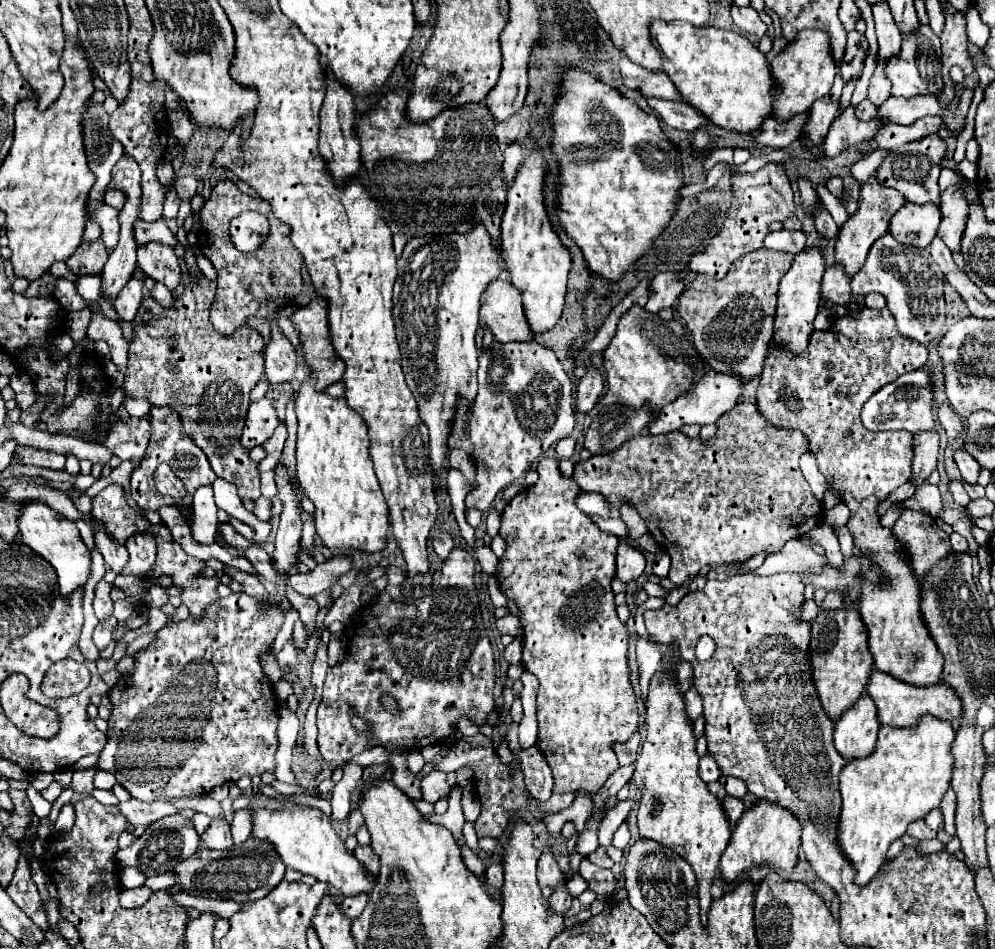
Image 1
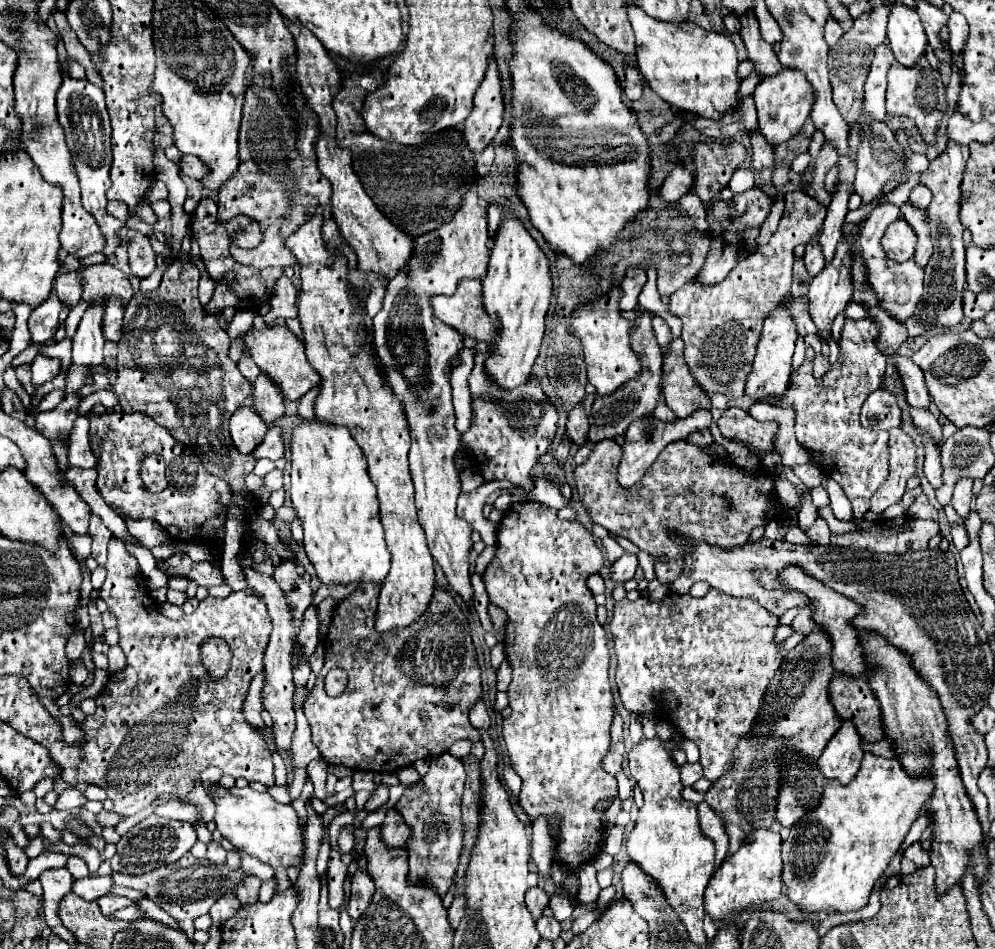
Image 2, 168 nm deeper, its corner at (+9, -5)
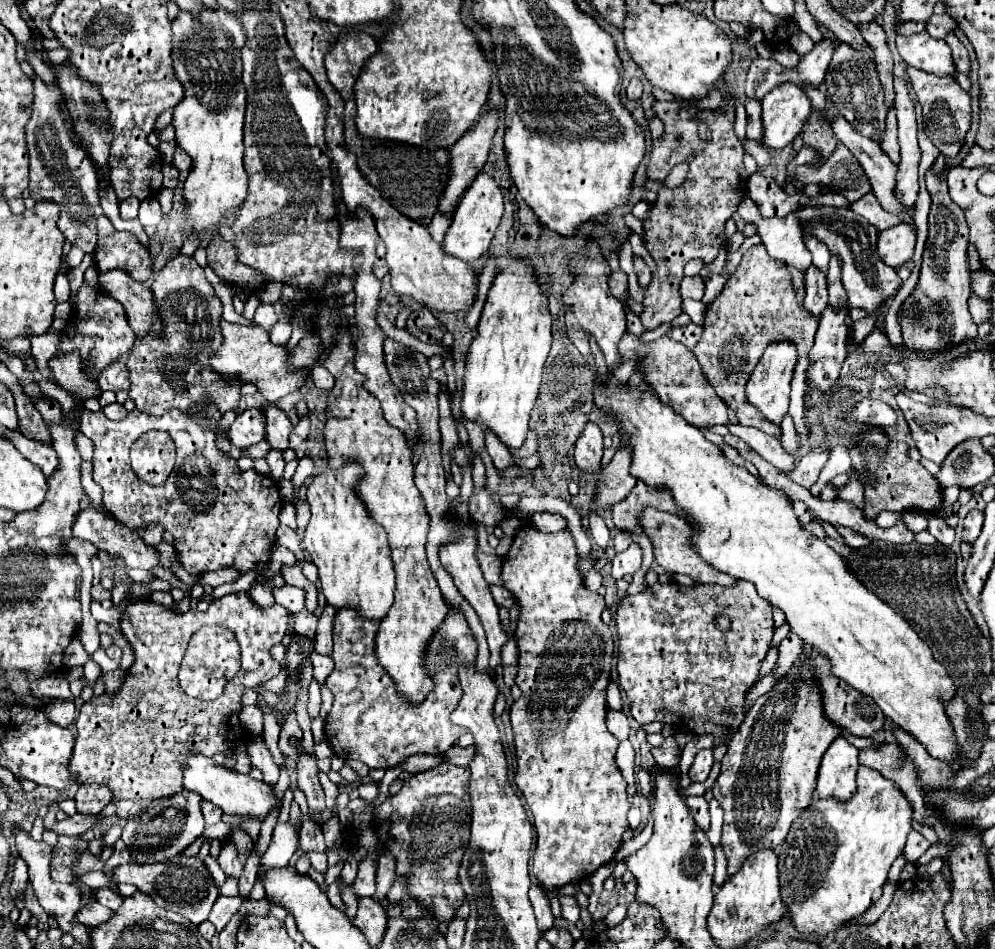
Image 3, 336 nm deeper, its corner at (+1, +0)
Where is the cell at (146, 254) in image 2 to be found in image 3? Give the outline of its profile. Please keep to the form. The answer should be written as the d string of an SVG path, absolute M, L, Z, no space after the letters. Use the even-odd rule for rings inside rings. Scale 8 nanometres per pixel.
M100 215L96 221L98 227L98 247L94 259L98 269L124 269L136 281L146 281L152 275L152 255L150 249L144 249L136 237L128 231L116 231L106 215Z

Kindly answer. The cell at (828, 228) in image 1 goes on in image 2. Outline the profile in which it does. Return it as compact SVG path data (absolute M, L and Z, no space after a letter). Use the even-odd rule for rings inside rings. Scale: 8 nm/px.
M806 246L806 254L804 254L804 266L810 274L810 278L814 278L822 268L824 268L824 256L820 254L820 246Z

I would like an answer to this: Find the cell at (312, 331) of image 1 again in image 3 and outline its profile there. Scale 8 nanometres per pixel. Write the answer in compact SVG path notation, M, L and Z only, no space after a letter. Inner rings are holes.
M222 319L220 327L222 327L224 343L210 361L216 371L238 377L244 383L248 383L248 381L256 383L258 391L270 403L276 403L284 395L300 391L306 385L308 369L290 365L292 351L288 347L288 343L284 343L284 345L272 343L270 333L264 327L258 327L258 325L232 325L232 323L226 323Z

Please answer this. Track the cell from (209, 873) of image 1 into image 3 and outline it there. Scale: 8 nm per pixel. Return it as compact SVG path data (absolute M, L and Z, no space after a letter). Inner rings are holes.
M198 855L192 857L176 857L168 863L154 863L154 865L136 865L136 863L124 863L114 869L114 877L118 883L132 883L142 893L148 893L160 907L168 911L176 911L190 919L192 923L200 925L208 919L212 903L218 899L220 891L216 883L212 881L212 875L208 873L204 861Z

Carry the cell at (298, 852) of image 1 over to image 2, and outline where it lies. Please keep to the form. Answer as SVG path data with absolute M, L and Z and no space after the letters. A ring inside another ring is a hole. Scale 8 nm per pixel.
M218 784L210 788L210 798L216 804L216 828L234 846L272 868L300 868L304 864L304 830L300 828L298 814L290 804L284 806L270 794L260 794L252 788L222 788Z

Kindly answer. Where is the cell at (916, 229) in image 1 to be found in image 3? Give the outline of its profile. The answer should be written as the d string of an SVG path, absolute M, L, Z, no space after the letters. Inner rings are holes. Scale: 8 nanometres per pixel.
M898 223L890 229L880 231L878 253L890 267L900 267L912 259L916 245L916 231L908 223Z

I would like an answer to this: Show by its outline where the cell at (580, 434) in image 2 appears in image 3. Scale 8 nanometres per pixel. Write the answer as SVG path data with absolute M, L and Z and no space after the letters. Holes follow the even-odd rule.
M586 423L574 445L574 461L584 471L598 471L602 459L602 431L596 423Z

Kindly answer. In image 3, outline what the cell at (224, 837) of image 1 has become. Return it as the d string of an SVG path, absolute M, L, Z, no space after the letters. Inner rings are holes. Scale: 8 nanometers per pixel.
M222 845L222 851L218 855L218 863L220 863L220 867L222 867L222 871L226 875L240 877L242 863L238 861L238 853L236 853L236 847L234 845Z

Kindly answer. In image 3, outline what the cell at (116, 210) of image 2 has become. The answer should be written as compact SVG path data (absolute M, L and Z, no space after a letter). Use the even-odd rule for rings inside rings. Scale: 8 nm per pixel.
M128 197L128 199L120 201L122 219L134 219L138 215L138 207L140 207L140 201L136 197Z

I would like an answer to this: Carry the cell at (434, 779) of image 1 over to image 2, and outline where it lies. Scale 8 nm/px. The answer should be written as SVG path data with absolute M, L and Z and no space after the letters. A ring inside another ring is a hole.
M448 752L434 758L430 762L430 770L424 778L414 788L408 788L402 798L396 802L398 814L404 818L404 824L410 826L410 836L406 840L406 850L408 850L408 882L418 884L418 886L428 886L432 888L440 898L448 892L452 886L452 876L458 868L458 858L462 850L462 836L464 836L464 822L462 822L462 812L460 812L460 802L462 802L462 790L466 782L466 770L462 760L454 758Z

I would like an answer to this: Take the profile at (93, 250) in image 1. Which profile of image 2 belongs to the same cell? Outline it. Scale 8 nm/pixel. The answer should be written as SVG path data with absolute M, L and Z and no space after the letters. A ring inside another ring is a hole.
M108 262L88 266L82 274L82 288L84 288L82 298L86 302L98 302L116 296L126 306L134 296L128 276Z

